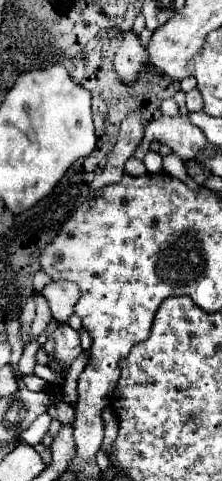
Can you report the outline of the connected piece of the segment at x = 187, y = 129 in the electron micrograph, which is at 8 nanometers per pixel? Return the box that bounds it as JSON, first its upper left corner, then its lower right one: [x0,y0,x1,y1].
[134,115,206,161]

